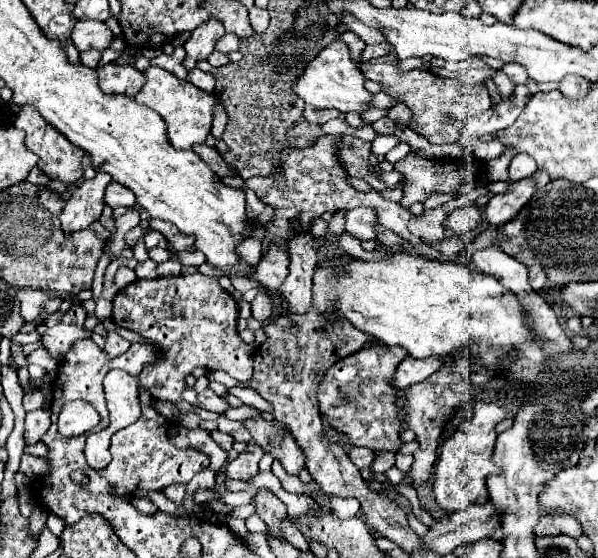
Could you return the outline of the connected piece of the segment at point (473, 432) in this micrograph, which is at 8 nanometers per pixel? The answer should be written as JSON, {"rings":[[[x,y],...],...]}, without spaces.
{"rings":[[[474,403],[472,417],[460,425],[450,439],[444,441],[436,467],[434,467],[434,499],[436,503],[446,511],[458,511],[466,509],[470,503],[486,503],[488,489],[486,489],[486,477],[496,471],[492,463],[492,451],[496,445],[496,425],[506,419],[506,413],[496,403]]]}

